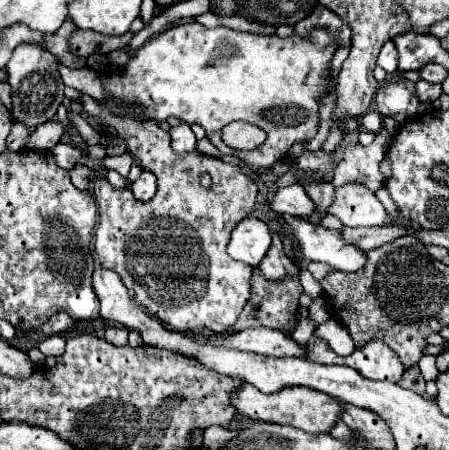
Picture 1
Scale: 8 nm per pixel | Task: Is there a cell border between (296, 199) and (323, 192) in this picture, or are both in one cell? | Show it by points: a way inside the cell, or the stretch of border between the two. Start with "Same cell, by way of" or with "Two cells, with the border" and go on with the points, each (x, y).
Two cells, with the border (304, 185), (306, 194), (309, 195), (309, 197), (311, 197), (311, 199), (317, 204), (316, 211)

